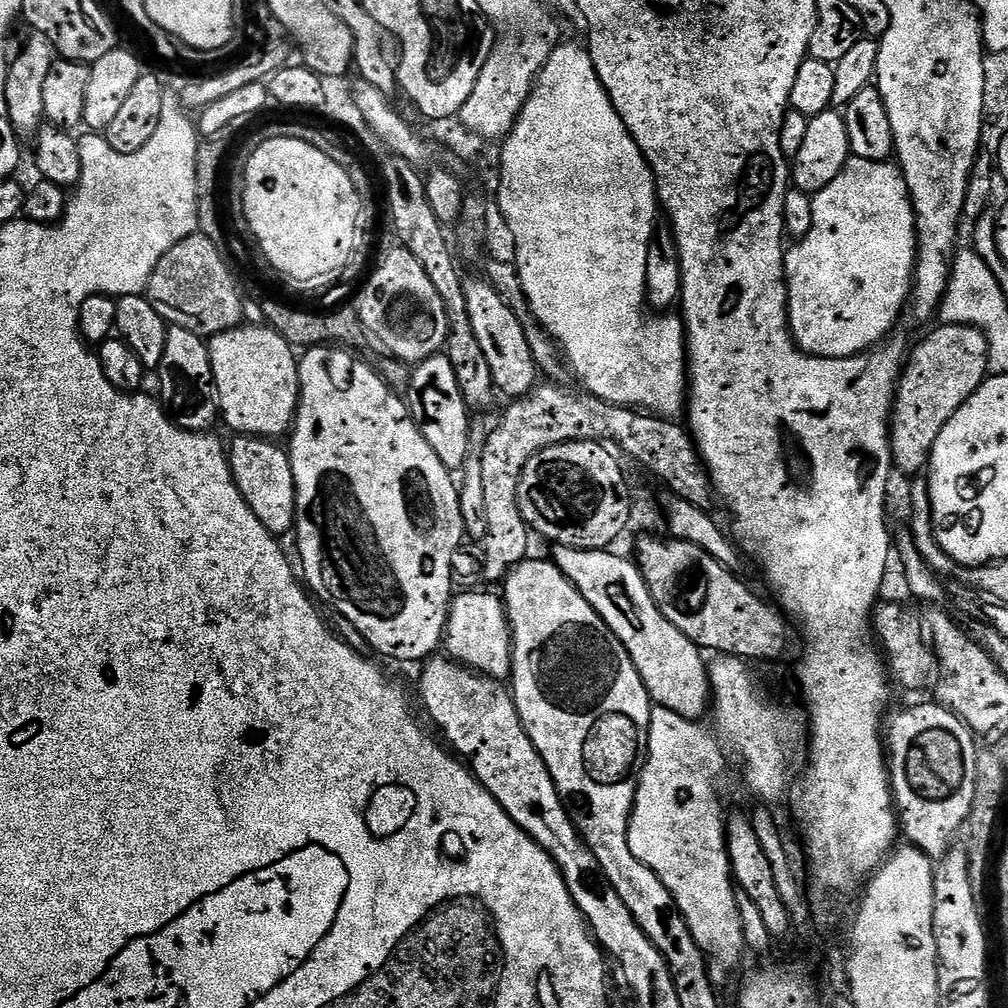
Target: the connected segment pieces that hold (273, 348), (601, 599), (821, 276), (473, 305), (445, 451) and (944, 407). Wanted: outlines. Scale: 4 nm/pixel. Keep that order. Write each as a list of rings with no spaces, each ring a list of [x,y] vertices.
[[[248,324],[219,332],[207,341],[212,373],[216,383],[216,397],[220,403],[219,415],[236,434],[280,438],[293,427],[296,408],[300,404],[300,366],[297,353],[282,334],[271,326]]]
[[[556,544],[550,553],[552,563],[562,570],[565,577],[579,590],[584,598],[594,606],[594,610],[608,626],[614,630],[618,642],[626,646],[626,654],[634,662],[648,695],[661,708],[674,710],[688,720],[696,720],[710,708],[710,668],[704,664],[705,653],[686,634],[660,612],[648,583],[640,572],[639,565],[629,557],[615,556],[612,550],[602,548],[571,548],[565,544]]]
[[[852,156],[838,174],[838,178],[834,178],[830,186],[826,186],[812,196],[812,209],[814,210],[814,226],[810,226],[810,234],[795,241],[787,249],[784,257],[784,278],[788,282],[788,323],[793,337],[803,351],[811,352],[813,356],[846,358],[867,352],[877,347],[891,333],[888,331],[895,326],[900,311],[903,308],[905,311],[912,295],[918,249],[916,247],[916,211],[912,208],[912,196],[908,192],[908,183],[904,180],[904,173],[895,163],[888,160],[867,160]]]
[[[487,278],[464,281],[466,294],[466,310],[470,314],[470,326],[474,326],[474,334],[482,346],[482,354],[486,354],[486,362],[490,365],[493,385],[500,388],[508,398],[519,398],[528,395],[537,387],[538,369],[534,362],[534,354],[530,354],[530,342],[526,342],[526,334],[522,330],[522,322],[514,318],[514,310],[502,302],[498,290]]]
[[[447,354],[427,356],[421,364],[411,369],[412,381],[406,395],[408,413],[418,426],[422,438],[430,442],[430,450],[449,470],[460,470],[466,458],[470,409],[458,386],[458,377],[454,375],[454,366],[450,366]]]
[[[945,322],[915,348],[916,345],[907,353],[900,373],[890,421],[892,463],[897,473],[905,472],[908,478],[927,469],[934,442],[938,442],[938,434],[942,434],[942,426],[958,414],[966,398],[970,398],[989,375],[988,337],[974,324]]]

